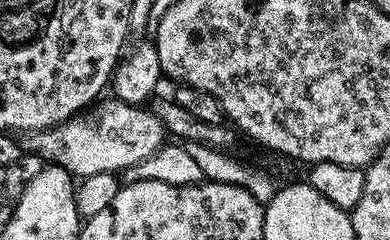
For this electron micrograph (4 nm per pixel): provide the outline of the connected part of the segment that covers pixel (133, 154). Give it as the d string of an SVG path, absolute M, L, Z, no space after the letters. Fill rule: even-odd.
M109 100L98 110L98 118L82 118L86 116L75 116L61 122L59 126L53 126L51 130L39 130L25 135L24 146L40 157L46 158L47 163L62 166L71 176L85 179L94 173L115 173L129 171L132 166L139 166L144 160L148 160L153 154L158 153L164 145L164 131L158 117L154 115L153 109L124 104L117 100Z

